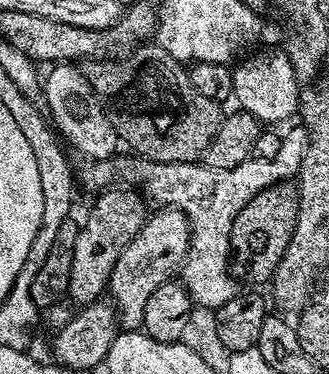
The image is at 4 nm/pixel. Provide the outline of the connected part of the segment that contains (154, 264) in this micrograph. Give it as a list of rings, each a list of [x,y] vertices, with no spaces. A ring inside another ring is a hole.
[[[158,208],[147,217],[146,222],[136,232],[136,236],[120,252],[120,260],[116,260],[116,268],[112,268],[109,297],[118,311],[118,321],[122,330],[137,330],[144,320],[144,307],[148,299],[160,284],[171,281],[176,271],[186,261],[190,253],[190,221],[186,213],[173,208]]]

